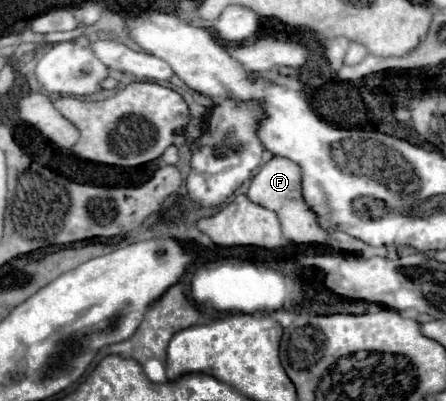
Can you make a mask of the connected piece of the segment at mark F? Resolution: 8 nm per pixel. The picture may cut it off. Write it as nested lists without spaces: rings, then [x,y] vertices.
[[[272,157],[266,165],[260,167],[260,171],[254,175],[250,189],[248,189],[248,199],[256,205],[262,205],[270,211],[274,211],[282,223],[282,233],[290,243],[328,243],[336,247],[336,241],[330,237],[330,233],[318,223],[316,213],[308,207],[302,195],[302,171],[296,163],[286,161],[284,157]]]

